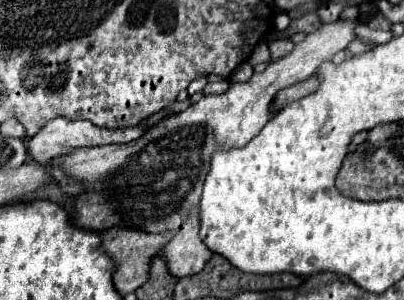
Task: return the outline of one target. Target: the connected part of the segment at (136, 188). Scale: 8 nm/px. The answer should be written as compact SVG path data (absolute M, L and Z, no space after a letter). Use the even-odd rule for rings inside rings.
M352 20L324 24L318 32L308 34L300 44L296 44L288 56L270 62L262 74L254 74L250 82L230 84L224 94L204 96L184 112L171 114L171 111L163 109L143 120L139 125L154 126L138 140L118 146L80 148L54 160L66 170L66 174L80 180L86 188L86 192L76 198L76 226L96 232L112 226L146 232L172 230L176 236L160 252L168 260L170 274L182 278L200 272L212 256L210 248L200 240L198 206L212 154L216 148L242 148L250 142L270 120L268 106L276 92L310 78L322 62L330 60L340 50L346 50L356 38L354 28L356 22ZM167 116L166 120L162 120Z

